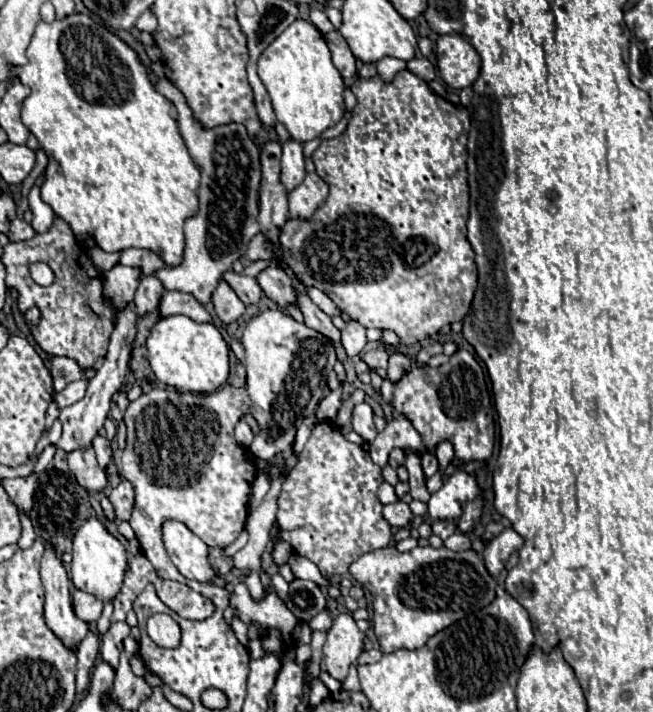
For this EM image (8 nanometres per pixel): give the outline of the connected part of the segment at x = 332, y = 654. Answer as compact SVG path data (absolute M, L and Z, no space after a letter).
M341 613L333 627L327 633L327 641L323 645L323 661L325 669L337 681L347 677L349 667L357 661L363 651L365 633L361 633L355 625L355 619L349 613Z

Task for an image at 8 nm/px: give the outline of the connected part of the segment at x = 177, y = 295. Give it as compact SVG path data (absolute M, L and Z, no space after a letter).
M163 291L161 303L159 303L159 317L171 317L171 315L187 315L197 323L211 321L211 315L205 311L201 303L197 303L193 295L181 293L181 291Z

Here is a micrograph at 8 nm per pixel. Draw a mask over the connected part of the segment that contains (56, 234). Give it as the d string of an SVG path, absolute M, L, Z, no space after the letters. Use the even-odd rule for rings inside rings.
M55 219L53 227L43 235L37 233L29 241L9 243L1 261L7 271L7 287L19 291L21 313L25 313L33 305L41 309L41 323L31 327L31 333L43 351L51 355L71 357L81 367L93 367L99 357L105 357L115 313L103 297L101 273L91 263L83 247L75 241L71 227L63 219ZM37 261L47 263L55 273L55 281L49 287L37 285L29 275L29 267Z

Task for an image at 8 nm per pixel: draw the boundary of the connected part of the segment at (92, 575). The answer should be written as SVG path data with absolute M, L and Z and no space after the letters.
M87 519L83 527L73 537L73 561L71 561L71 581L79 591L91 593L99 601L113 601L123 587L123 577L127 569L127 553L119 539L109 535L99 519Z

